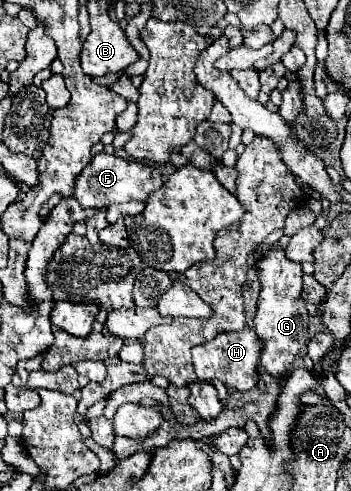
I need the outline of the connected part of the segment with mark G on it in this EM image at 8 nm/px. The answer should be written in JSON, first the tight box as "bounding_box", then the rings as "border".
{"bounding_box":[254,248,308,392],"border":[[[284,248],[270,250],[264,258],[256,262],[258,268],[258,282],[262,286],[258,298],[258,310],[254,318],[254,330],[262,340],[260,362],[258,362],[258,388],[264,392],[264,382],[260,372],[270,374],[272,378],[286,378],[288,370],[292,368],[298,352],[306,346],[308,340],[308,312],[306,302],[302,300],[302,268],[296,262],[286,258]]]}

